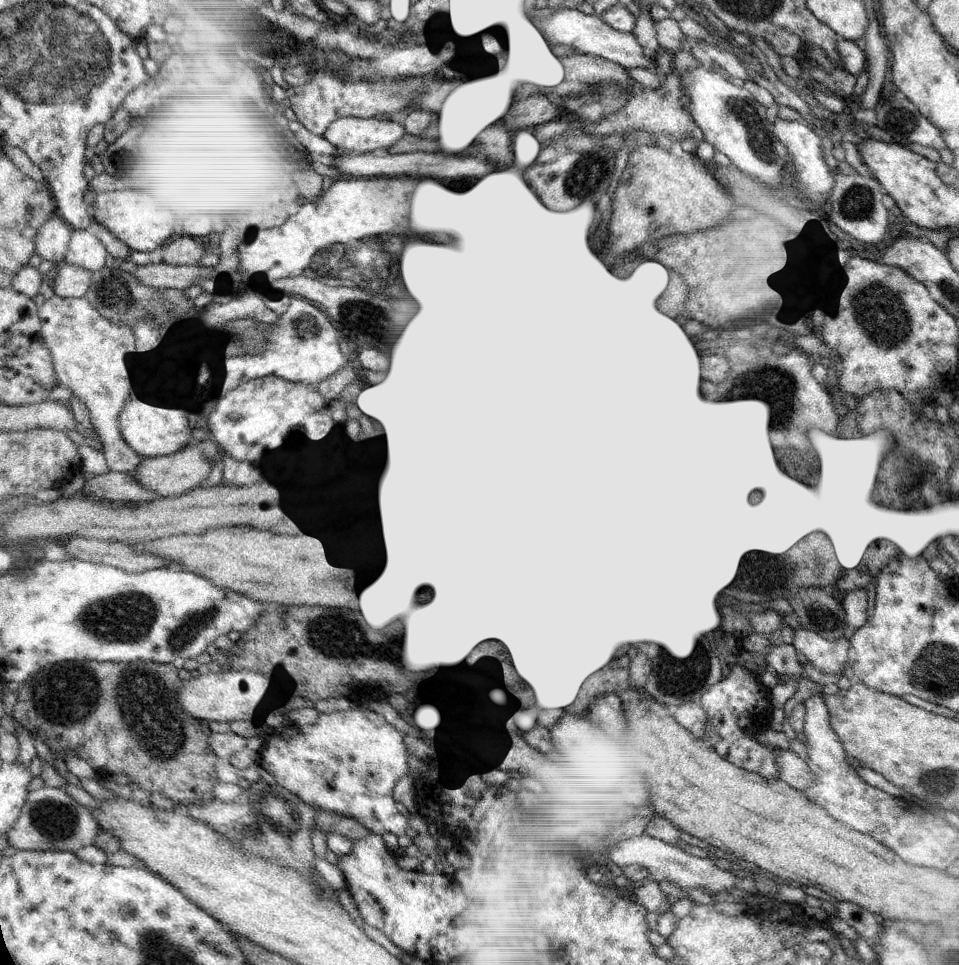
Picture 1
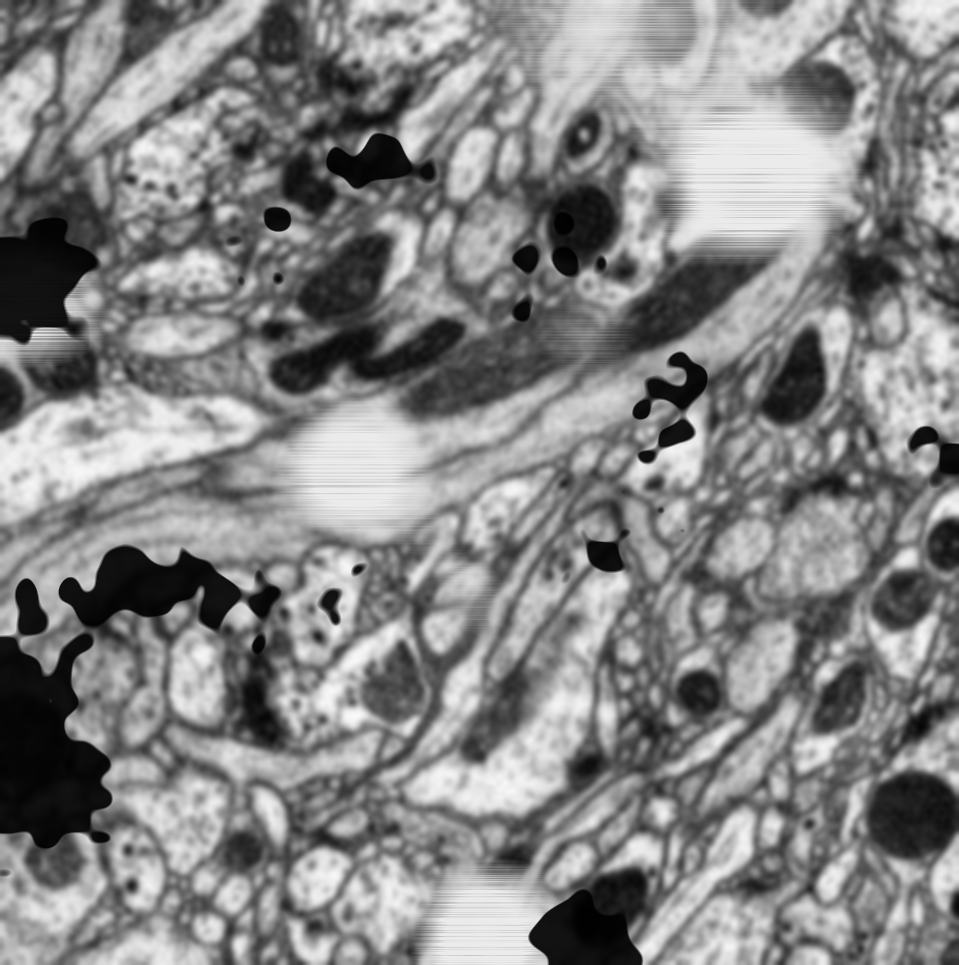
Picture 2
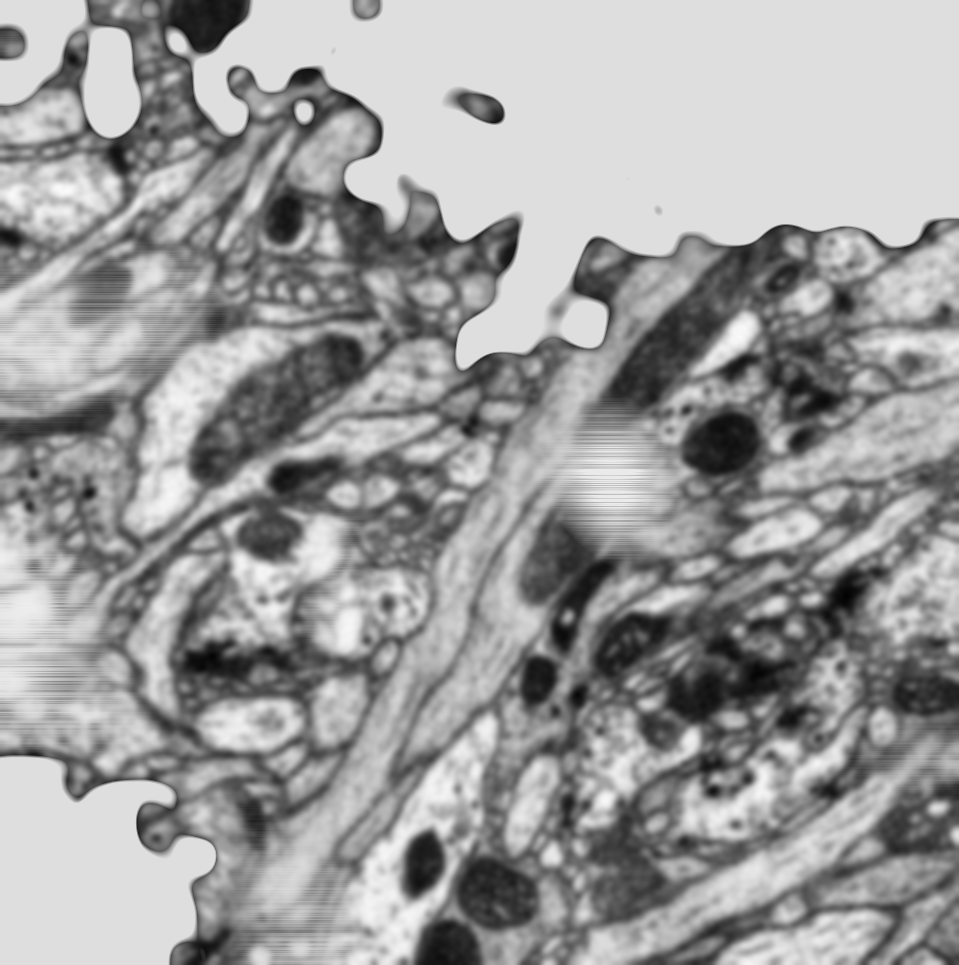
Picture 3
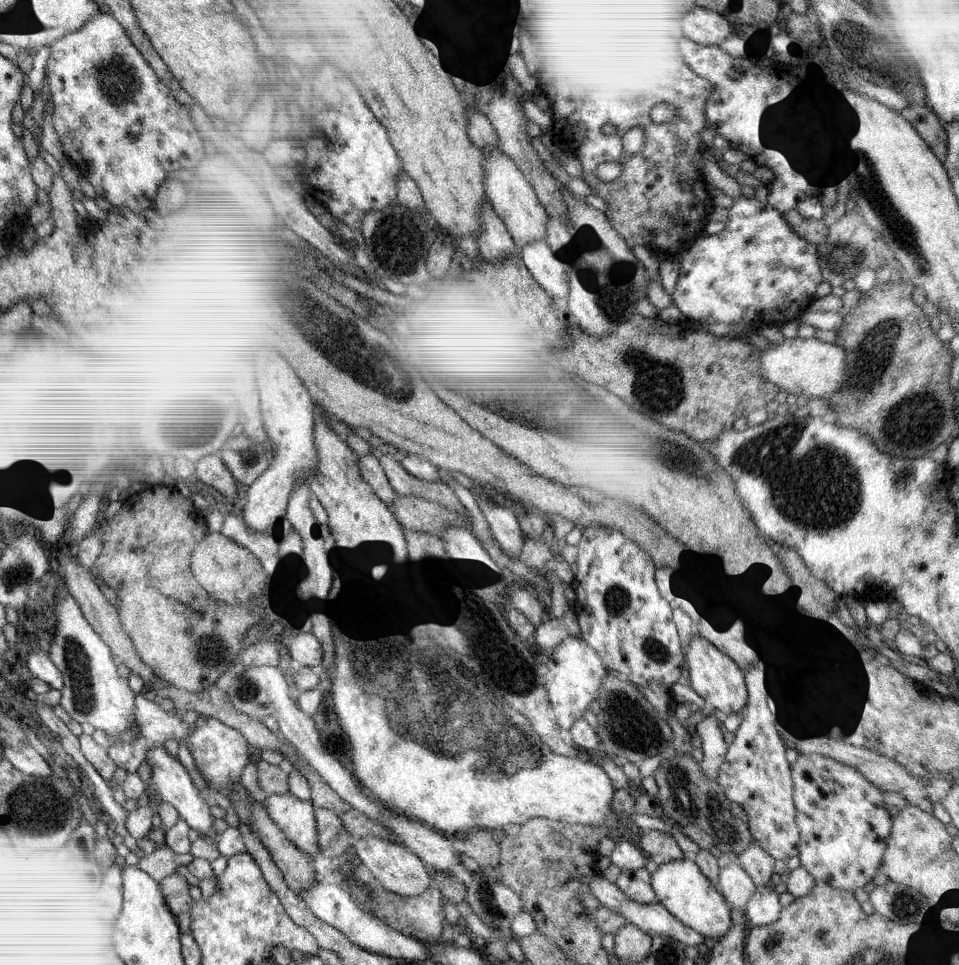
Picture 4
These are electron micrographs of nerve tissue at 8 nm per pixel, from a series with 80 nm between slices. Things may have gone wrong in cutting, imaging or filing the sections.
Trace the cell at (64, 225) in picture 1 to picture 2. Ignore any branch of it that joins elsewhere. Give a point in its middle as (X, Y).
(210, 927)

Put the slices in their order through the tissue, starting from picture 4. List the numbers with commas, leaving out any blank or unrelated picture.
4, 1, 3, 2

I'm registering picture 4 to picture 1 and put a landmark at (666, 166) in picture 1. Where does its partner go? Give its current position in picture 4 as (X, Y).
(177, 670)

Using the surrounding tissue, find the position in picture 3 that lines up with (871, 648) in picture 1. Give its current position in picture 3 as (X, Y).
(831, 252)

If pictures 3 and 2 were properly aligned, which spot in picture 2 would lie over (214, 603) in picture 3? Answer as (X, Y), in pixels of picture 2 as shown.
(329, 728)

